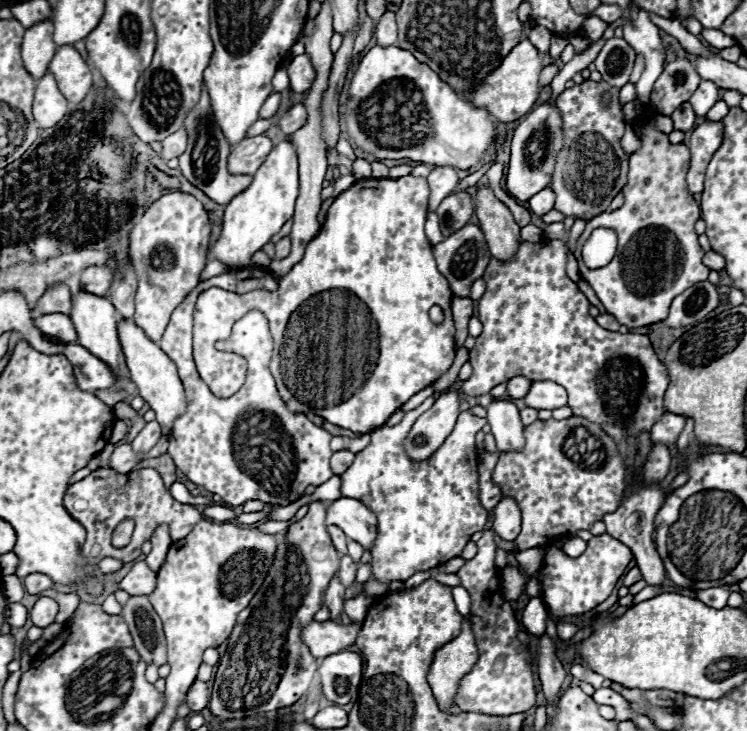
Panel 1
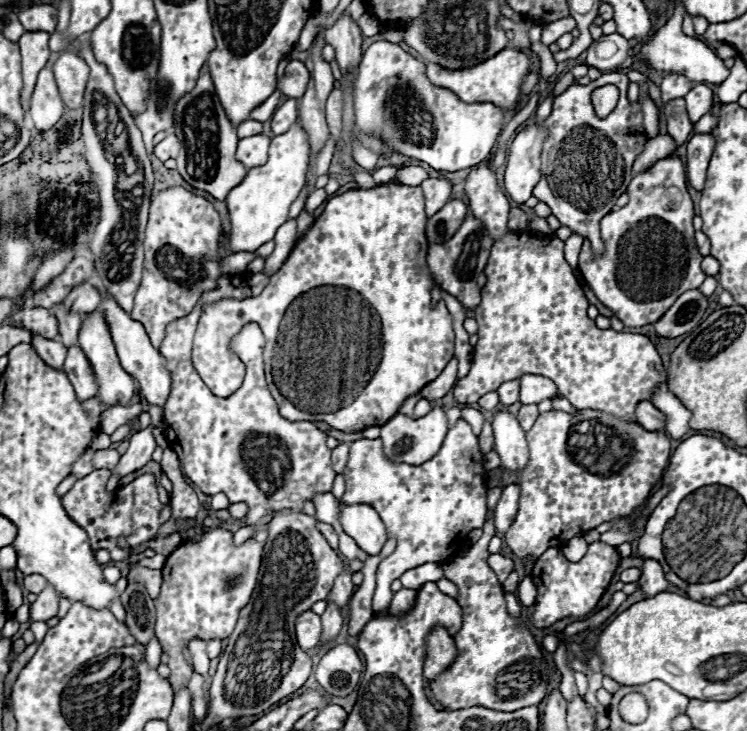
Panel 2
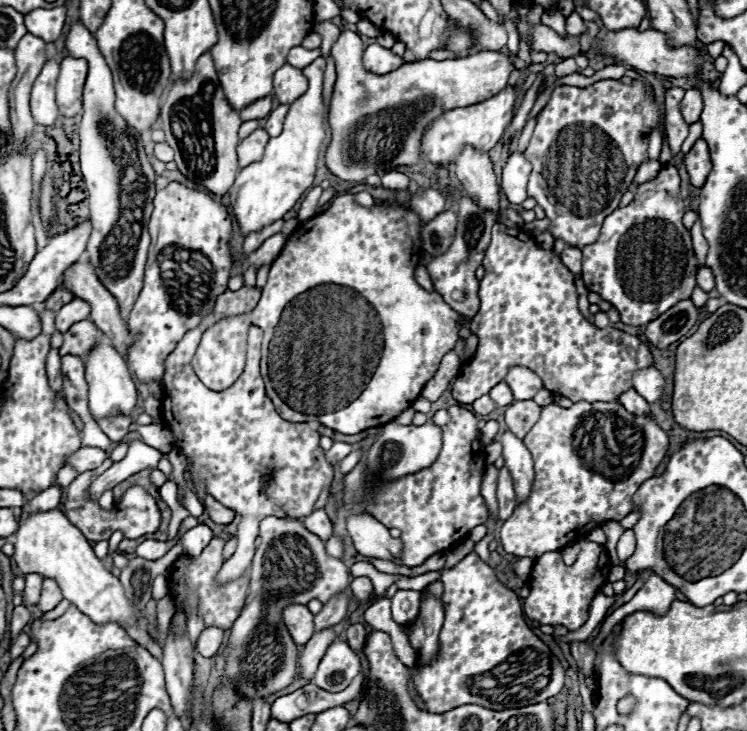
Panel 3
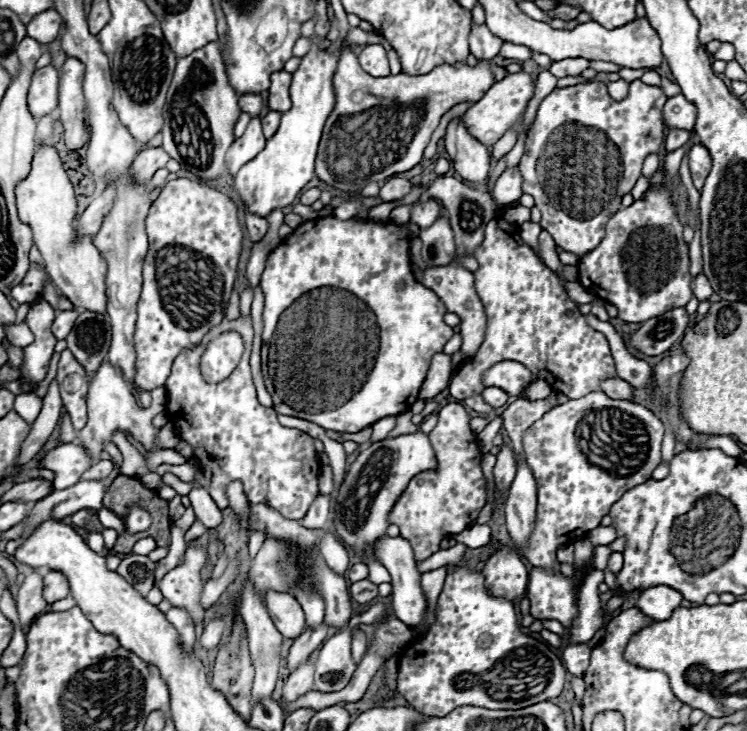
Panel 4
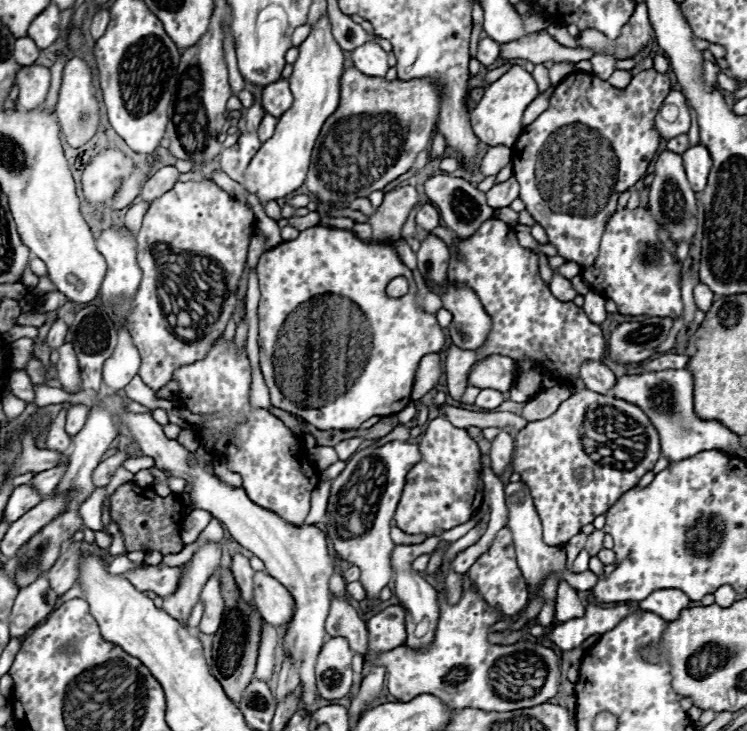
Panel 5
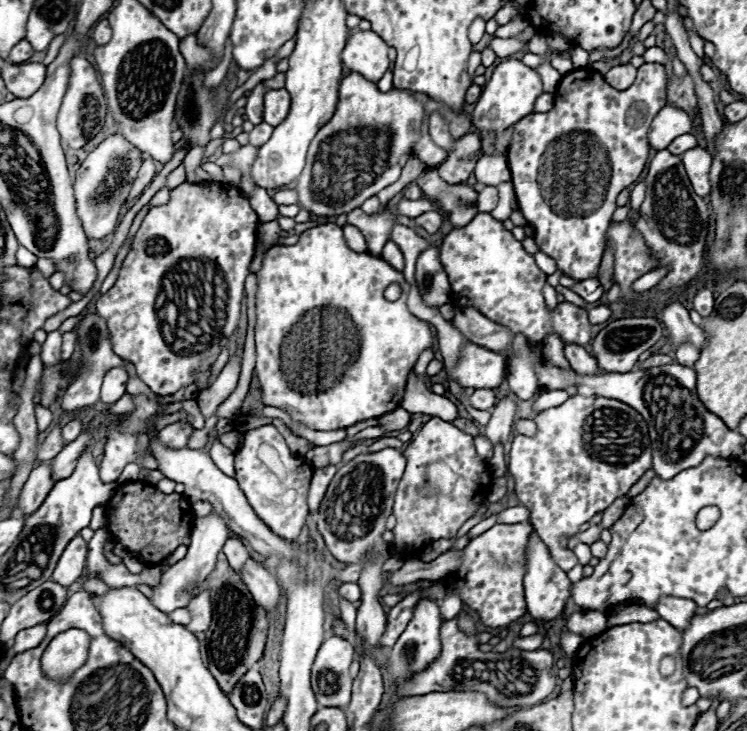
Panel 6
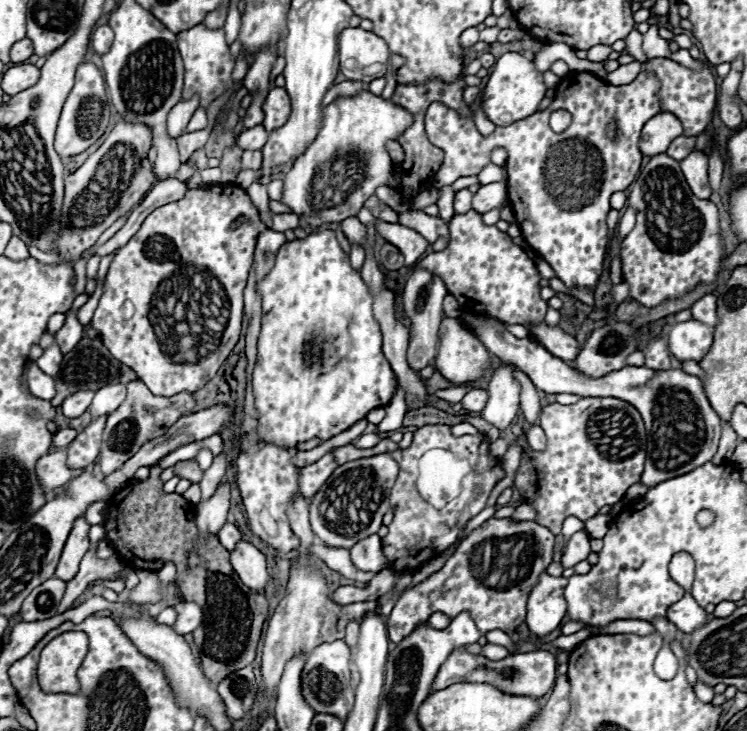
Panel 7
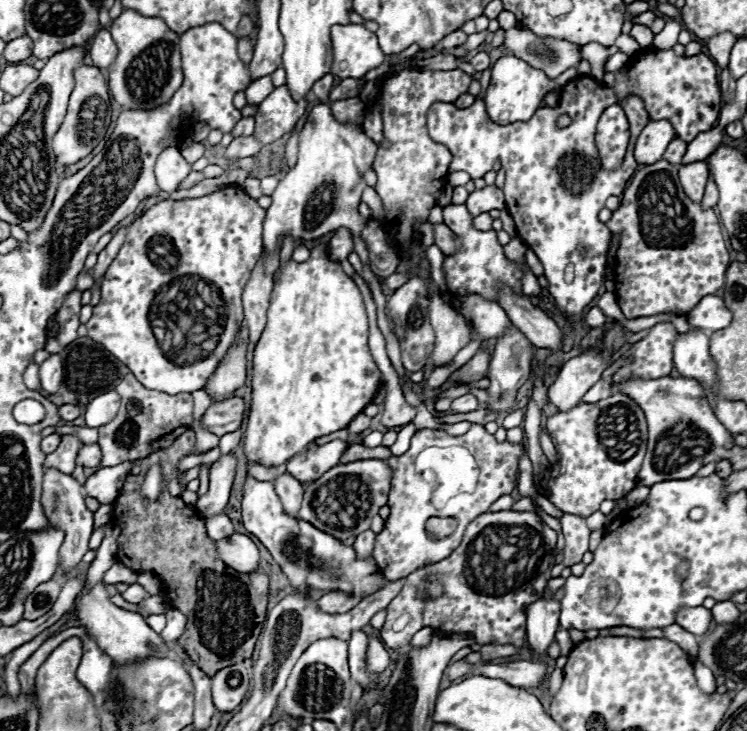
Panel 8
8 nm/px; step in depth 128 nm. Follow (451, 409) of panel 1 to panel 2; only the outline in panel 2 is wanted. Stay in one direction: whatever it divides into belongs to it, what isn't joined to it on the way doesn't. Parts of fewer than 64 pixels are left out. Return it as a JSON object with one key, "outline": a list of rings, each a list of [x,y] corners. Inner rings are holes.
{"outline":[[[434,406],[426,416],[418,420],[410,420],[404,414],[396,414],[384,426],[380,426],[384,454],[388,454],[392,462],[408,462],[412,466],[420,466],[428,462],[428,458],[434,458],[446,438],[446,432],[448,432],[448,418],[444,406]]]}

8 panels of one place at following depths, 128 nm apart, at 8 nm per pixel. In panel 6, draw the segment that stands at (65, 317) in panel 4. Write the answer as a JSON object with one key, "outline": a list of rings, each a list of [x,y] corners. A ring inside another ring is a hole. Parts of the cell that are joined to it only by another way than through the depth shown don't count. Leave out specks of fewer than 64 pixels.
{"outline":[[[58,330],[48,332],[48,338],[42,344],[42,362],[46,366],[54,366],[60,362],[60,346],[62,346],[62,334]]]}

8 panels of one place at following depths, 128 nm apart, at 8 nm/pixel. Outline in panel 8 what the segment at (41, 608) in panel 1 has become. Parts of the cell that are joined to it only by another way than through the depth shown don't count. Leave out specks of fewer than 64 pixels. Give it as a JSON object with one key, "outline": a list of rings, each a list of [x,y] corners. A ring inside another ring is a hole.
{"outline":[[[46,470],[44,474],[44,484],[42,484],[42,506],[44,506],[44,514],[48,518],[48,508],[54,508],[54,522],[64,530],[66,538],[64,544],[60,548],[60,566],[64,572],[70,572],[72,568],[76,568],[82,560],[82,556],[88,552],[88,540],[92,534],[92,524],[94,524],[94,514],[86,508],[84,498],[80,496],[80,484],[68,476],[68,474],[60,474],[56,470]]]}

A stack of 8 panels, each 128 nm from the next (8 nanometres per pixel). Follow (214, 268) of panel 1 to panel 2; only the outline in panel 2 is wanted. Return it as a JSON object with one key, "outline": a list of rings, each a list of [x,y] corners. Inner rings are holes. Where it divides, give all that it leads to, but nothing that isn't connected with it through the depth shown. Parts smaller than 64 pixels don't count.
{"outline":[[[240,252],[240,254],[230,254],[230,256],[226,256],[226,258],[220,260],[220,272],[222,272],[222,274],[244,272],[246,266],[254,260],[254,256],[256,256],[256,254],[244,254],[244,252]]]}

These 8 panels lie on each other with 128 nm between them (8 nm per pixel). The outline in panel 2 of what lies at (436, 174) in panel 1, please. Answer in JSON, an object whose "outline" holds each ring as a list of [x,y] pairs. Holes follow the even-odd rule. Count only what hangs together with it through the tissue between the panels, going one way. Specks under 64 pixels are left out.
{"outline":[[[428,178],[420,186],[424,190],[428,216],[436,214],[436,210],[440,210],[440,206],[444,206],[444,202],[448,202],[450,192],[452,192],[452,182],[446,178]]]}

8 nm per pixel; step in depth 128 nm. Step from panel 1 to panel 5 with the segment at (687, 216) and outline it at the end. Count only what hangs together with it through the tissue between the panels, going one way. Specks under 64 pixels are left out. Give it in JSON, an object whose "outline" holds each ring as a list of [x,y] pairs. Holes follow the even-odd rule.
{"outline":[[[638,206],[612,214],[602,236],[598,258],[582,270],[582,278],[592,292],[614,300],[618,312],[624,316],[678,318],[684,308],[680,298],[680,272],[682,262],[676,258],[672,236],[654,220],[648,208]]]}

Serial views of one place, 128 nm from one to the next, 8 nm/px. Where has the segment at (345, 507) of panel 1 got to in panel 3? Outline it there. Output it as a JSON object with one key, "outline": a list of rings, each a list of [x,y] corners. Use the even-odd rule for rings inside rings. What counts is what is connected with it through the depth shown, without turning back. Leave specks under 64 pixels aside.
{"outline":[[[352,514],[348,518],[348,532],[362,556],[394,560],[402,550],[402,542],[392,538],[388,528],[370,514]]]}

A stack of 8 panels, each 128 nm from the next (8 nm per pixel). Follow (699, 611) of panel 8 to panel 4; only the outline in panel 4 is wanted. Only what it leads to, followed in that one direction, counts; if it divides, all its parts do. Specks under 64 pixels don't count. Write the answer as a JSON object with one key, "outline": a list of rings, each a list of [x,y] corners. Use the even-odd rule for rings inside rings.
{"outline":[[[652,586],[638,596],[634,606],[652,620],[668,620],[672,616],[672,610],[680,606],[680,602],[682,594],[678,590],[672,590],[670,586]]]}

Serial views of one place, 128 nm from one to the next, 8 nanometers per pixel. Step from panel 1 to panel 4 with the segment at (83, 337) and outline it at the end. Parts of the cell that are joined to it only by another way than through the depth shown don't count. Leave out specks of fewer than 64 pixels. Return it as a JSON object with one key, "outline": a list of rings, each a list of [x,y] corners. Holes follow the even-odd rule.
{"outline":[[[104,360],[100,364],[100,368],[96,370],[96,374],[90,378],[90,388],[88,388],[88,424],[80,430],[80,440],[84,444],[84,448],[92,454],[92,458],[100,458],[102,452],[102,444],[110,442],[112,432],[116,430],[126,430],[130,432],[136,440],[140,440],[144,444],[146,450],[160,450],[154,446],[154,438],[156,438],[156,428],[152,426],[152,418],[160,412],[160,410],[144,410],[138,408],[138,402],[132,394],[132,386],[126,382],[124,374],[116,370],[116,366],[112,366],[108,360]]]}

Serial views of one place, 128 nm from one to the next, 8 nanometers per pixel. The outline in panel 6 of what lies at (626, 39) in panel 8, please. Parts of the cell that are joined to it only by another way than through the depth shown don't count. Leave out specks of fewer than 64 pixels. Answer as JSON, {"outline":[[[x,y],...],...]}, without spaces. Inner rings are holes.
{"outline":[[[658,46],[648,48],[648,50],[644,52],[644,60],[646,60],[646,62],[652,62],[652,64],[662,64],[662,66],[668,64],[668,56],[666,56],[666,52],[664,52],[662,48],[658,48]]]}

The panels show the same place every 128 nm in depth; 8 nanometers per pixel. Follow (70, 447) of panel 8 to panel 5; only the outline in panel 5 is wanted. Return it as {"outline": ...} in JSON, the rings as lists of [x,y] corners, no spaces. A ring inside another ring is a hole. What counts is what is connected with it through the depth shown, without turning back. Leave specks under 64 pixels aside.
{"outline":[[[26,484],[18,486],[18,488],[12,492],[12,496],[10,496],[8,504],[6,504],[4,520],[12,524],[16,518],[20,518],[22,514],[26,514],[32,506],[36,506],[36,502],[40,502],[40,498],[42,498],[42,496],[36,494],[30,486],[26,486]]]}

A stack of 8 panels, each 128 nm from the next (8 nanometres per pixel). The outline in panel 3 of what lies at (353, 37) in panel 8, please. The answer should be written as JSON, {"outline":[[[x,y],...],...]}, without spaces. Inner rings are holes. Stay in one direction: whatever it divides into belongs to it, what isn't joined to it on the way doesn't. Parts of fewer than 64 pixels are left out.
{"outline":[[[370,44],[364,50],[364,68],[374,74],[390,74],[392,70],[398,70],[404,64],[400,56],[396,56],[392,50],[380,46],[380,44]]]}

